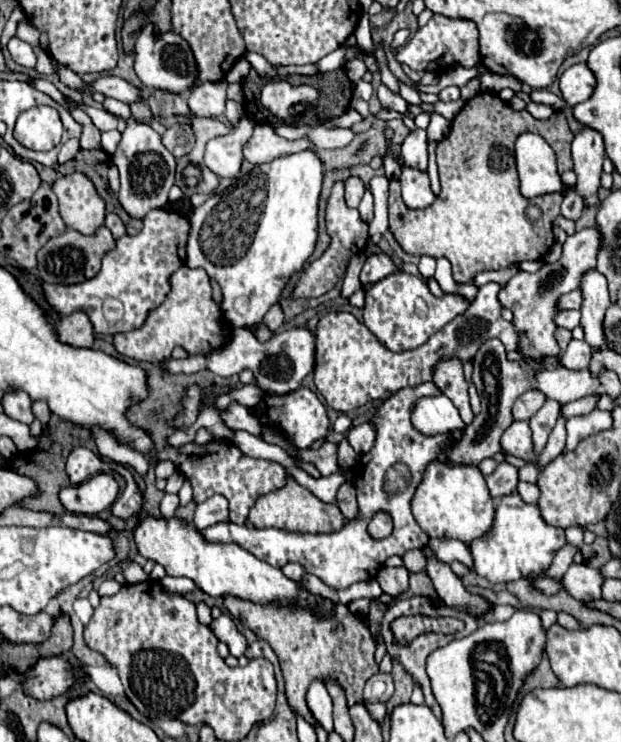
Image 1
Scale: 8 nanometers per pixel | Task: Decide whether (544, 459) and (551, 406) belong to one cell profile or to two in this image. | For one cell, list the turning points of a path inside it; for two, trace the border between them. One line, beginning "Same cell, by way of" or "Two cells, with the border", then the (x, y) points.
Two cells, with the border (538, 456), (545, 449), (547, 439), (561, 413)

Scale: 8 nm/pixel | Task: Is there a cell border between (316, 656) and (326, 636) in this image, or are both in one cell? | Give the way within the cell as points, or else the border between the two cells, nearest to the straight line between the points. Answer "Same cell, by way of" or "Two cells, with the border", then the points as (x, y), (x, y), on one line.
Same cell, by way of (321, 632)

